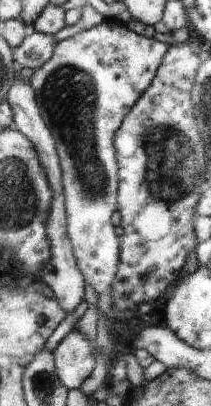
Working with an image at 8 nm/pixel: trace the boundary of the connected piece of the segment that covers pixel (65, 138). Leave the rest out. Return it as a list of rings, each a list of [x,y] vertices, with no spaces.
[[[104,19],[98,25],[58,42],[54,57],[44,67],[35,70],[31,78],[42,115],[57,139],[59,153],[62,157],[66,229],[78,269],[84,276],[85,282],[96,291],[98,307],[104,313],[107,321],[112,321],[112,317],[118,317],[118,319],[114,319],[114,324],[121,321],[120,313],[115,309],[114,279],[116,269],[118,269],[120,249],[118,249],[118,239],[116,239],[114,227],[110,223],[110,217],[118,207],[116,205],[118,161],[114,137],[116,137],[116,131],[120,129],[124,117],[130,113],[142,93],[150,87],[164,55],[168,53],[168,47],[169,44],[160,42],[155,37],[140,37],[125,25]]]

